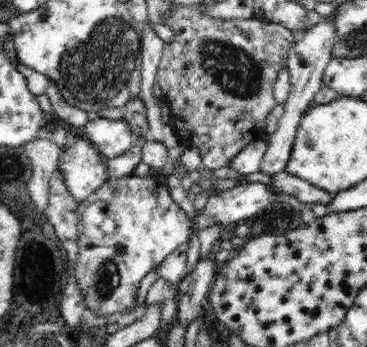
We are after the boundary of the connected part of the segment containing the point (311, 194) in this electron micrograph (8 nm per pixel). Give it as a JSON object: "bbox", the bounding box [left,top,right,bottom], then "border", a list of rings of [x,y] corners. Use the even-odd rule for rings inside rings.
{"bbox":[274,171,334,208],"border":[[[284,171],[274,174],[274,186],[278,187],[279,192],[289,194],[297,198],[304,206],[311,204],[329,208],[334,200],[333,193],[326,192],[322,188],[312,186],[307,180],[300,180],[295,176],[290,176]]]}

